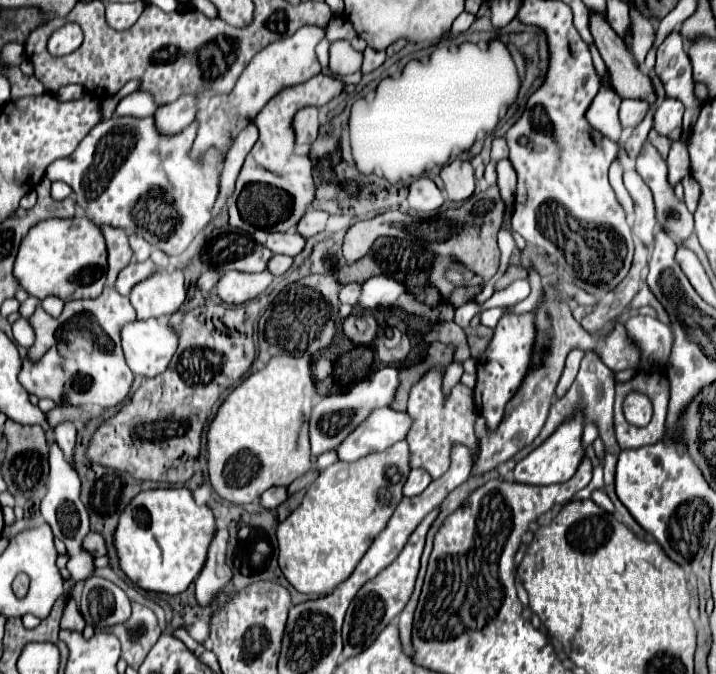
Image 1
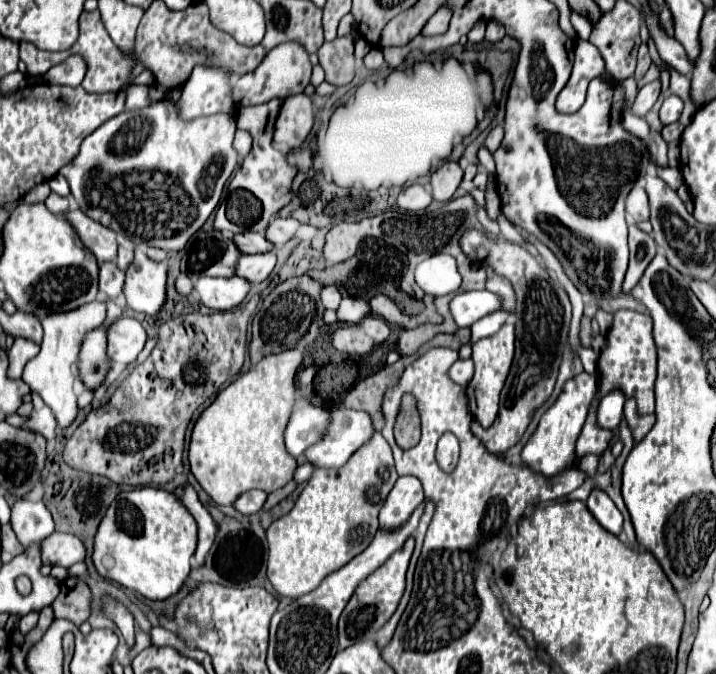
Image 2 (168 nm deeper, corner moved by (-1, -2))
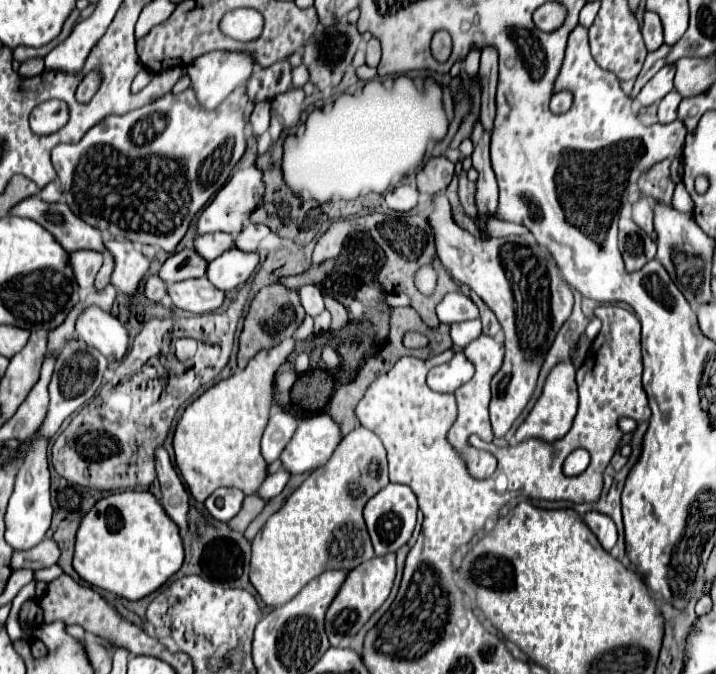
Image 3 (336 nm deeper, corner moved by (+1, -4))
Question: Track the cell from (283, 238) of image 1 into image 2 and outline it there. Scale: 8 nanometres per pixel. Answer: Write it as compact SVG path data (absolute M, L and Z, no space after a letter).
M253 231L237 233L233 239L241 253L265 253L273 249L273 245L261 233L253 233Z

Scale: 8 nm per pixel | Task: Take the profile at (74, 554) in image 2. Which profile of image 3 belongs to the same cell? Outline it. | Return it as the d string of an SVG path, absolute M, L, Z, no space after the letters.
M43 539L37 547L33 549L27 549L27 551L13 551L13 557L11 557L11 567L13 569L45 569L45 567L51 567L59 561L61 557L61 549L57 545L57 541L53 539Z

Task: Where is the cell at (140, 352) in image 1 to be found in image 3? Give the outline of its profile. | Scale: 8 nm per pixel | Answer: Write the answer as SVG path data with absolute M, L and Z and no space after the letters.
M89 307L77 319L75 329L77 329L77 337L83 339L93 349L97 349L103 357L107 357L109 363L119 363L125 359L131 337L125 325L117 317L97 307Z

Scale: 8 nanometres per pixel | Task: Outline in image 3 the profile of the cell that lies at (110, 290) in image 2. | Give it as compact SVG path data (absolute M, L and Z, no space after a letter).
M81 251L81 253L71 253L71 265L75 269L77 283L83 291L93 289L95 285L95 275L103 265L103 255L93 253L93 251Z

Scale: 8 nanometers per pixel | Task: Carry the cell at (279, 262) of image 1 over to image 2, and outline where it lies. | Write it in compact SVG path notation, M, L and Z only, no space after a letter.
M255 253L255 255L241 255L239 263L235 265L235 275L247 279L249 283L265 281L275 267L275 253Z

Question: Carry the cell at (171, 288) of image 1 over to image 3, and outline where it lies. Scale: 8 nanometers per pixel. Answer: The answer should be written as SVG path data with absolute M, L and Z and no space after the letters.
M129 241L105 243L109 253L115 257L115 271L111 275L111 285L125 297L135 297L143 277L147 275L151 261Z

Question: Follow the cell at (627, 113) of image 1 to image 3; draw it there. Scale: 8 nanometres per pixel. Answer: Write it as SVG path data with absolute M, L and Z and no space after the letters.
M675 65L663 67L635 97L637 107L649 107L653 103L659 103L671 89L673 89L673 75L675 75Z

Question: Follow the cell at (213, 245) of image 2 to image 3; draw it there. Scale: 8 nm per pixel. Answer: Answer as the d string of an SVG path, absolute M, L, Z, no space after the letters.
M193 245L185 247L179 253L173 253L159 271L159 277L165 283L177 283L191 277L205 277L209 261L203 259Z

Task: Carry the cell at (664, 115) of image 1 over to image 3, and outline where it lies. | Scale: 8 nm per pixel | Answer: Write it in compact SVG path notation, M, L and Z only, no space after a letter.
M671 91L663 97L663 101L659 103L659 111L657 111L657 121L659 123L671 123L677 119L677 107L679 107L681 95L677 91Z

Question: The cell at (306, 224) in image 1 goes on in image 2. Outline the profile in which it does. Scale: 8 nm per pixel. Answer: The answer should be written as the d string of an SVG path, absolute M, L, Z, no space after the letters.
M291 217L289 219L273 219L265 231L265 237L267 237L267 241L271 241L275 245L283 245L293 237L297 227L301 227L301 223Z

